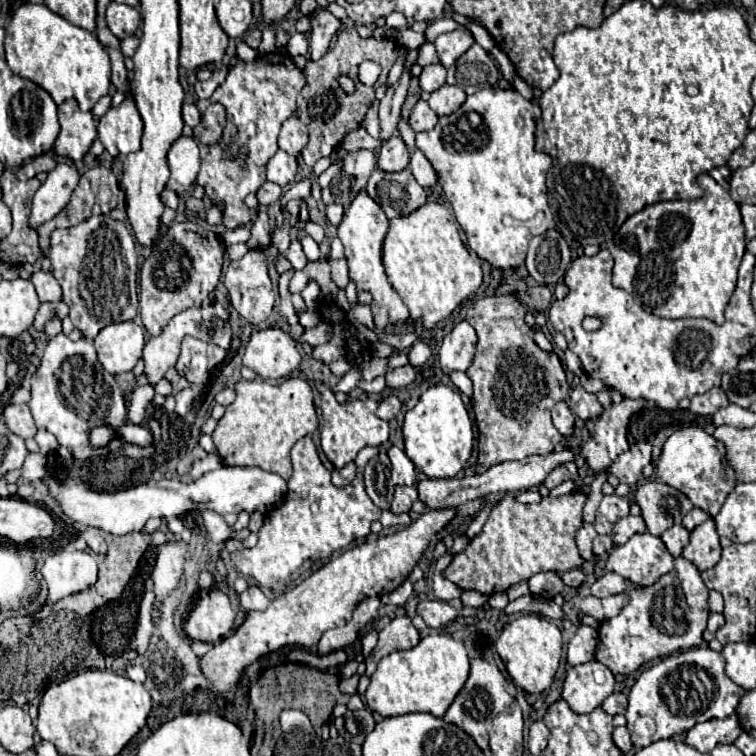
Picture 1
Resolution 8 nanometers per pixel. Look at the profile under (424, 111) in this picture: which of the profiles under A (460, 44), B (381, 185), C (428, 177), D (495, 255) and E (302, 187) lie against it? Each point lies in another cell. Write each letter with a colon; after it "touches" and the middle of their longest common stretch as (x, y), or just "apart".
A: apart
B: apart
C: apart
D: touches (429, 129)
E: apart

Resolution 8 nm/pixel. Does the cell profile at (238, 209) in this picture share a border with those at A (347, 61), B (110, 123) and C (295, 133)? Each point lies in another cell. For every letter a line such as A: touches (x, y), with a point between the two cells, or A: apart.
A: touches (299, 91)
B: apart
C: touches (280, 128)

